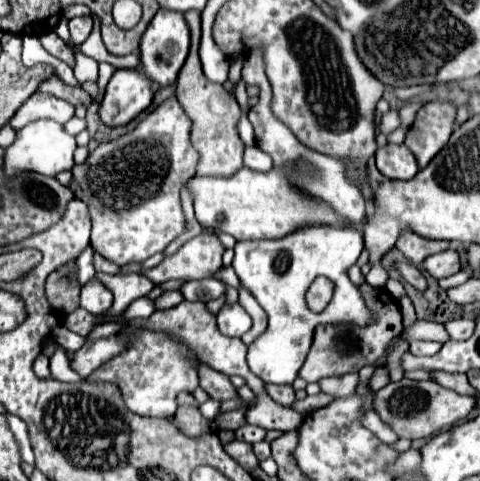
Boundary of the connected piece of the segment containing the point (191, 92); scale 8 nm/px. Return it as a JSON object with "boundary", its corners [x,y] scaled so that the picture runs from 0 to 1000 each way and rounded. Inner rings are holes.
{"boundary":[[[410,21],[385,25],[385,46],[398,62],[398,100],[394,100],[394,116],[373,150],[365,200],[369,200],[373,216],[381,220],[385,237],[402,254],[398,299],[419,324],[415,345],[410,345],[410,362],[419,362],[419,366],[485,366],[494,353],[506,349],[510,299],[494,274],[502,225],[481,191],[473,191],[460,175],[431,166],[423,146],[419,146],[419,125],[415,125],[415,108],[410,108],[415,104],[415,71],[419,71],[415,25]]]}

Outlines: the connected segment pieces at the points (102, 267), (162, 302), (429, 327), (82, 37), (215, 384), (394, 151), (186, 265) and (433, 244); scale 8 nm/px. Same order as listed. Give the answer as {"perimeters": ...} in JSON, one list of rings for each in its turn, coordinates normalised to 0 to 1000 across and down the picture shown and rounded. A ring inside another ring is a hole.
{"perimeters":[[[[198,528],[198,561],[202,565],[227,565],[227,570],[246,570],[252,561],[252,555],[235,549],[235,545],[227,545],[227,541],[219,541],[215,532],[206,532],[206,528]]],[[[360,603],[360,607],[340,607],[319,632],[323,632],[323,644],[344,644],[344,640],[369,636],[373,628],[381,628],[381,615],[373,611],[373,603]]],[[[869,665],[856,682],[848,682],[844,699],[852,711],[877,703],[877,707],[910,709],[925,715],[935,707],[927,678],[906,674],[906,669],[877,669],[877,665]]],[[[160,33],[144,42],[144,62],[148,62],[148,96],[173,91],[190,71],[190,33]]],[[[410,753],[410,778],[415,778],[415,802],[440,827],[448,827],[448,832],[477,832],[477,827],[494,827],[498,823],[469,778],[427,761],[423,753]]],[[[802,299],[785,308],[781,328],[790,358],[815,374],[856,374],[873,353],[865,324],[844,299]]],[[[419,482],[385,503],[365,528],[348,532],[335,549],[294,561],[323,590],[348,582],[423,582],[460,561],[465,507],[444,482]]],[[[844,478],[827,495],[827,507],[823,511],[844,528],[844,536],[852,545],[877,549],[894,528],[931,520],[935,516],[935,503],[927,503],[927,499],[894,499],[894,495],[881,495],[873,486],[860,486],[856,478]]]]}

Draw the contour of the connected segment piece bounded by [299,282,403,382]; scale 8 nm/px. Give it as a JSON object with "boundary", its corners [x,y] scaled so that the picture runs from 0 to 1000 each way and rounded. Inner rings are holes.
{"boundary":[[[765,586],[752,590],[752,611],[756,611],[765,636],[785,653],[781,674],[773,674],[765,682],[694,678],[694,674],[660,678],[652,719],[623,773],[623,782],[635,786],[640,794],[660,794],[677,782],[710,782],[723,773],[748,773],[756,761],[781,761],[798,744],[819,699],[835,694],[840,674],[835,674],[835,644],[831,644],[827,624],[802,599],[777,599]]]}

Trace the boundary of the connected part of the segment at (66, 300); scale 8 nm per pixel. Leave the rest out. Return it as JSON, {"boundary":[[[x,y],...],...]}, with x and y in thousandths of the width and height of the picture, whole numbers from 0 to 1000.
{"boundary":[[[144,541],[127,557],[110,561],[98,578],[94,603],[98,603],[102,632],[123,649],[144,653],[165,640],[169,595],[165,595],[165,582],[156,570],[160,570],[160,549],[156,549],[156,541]]]}

